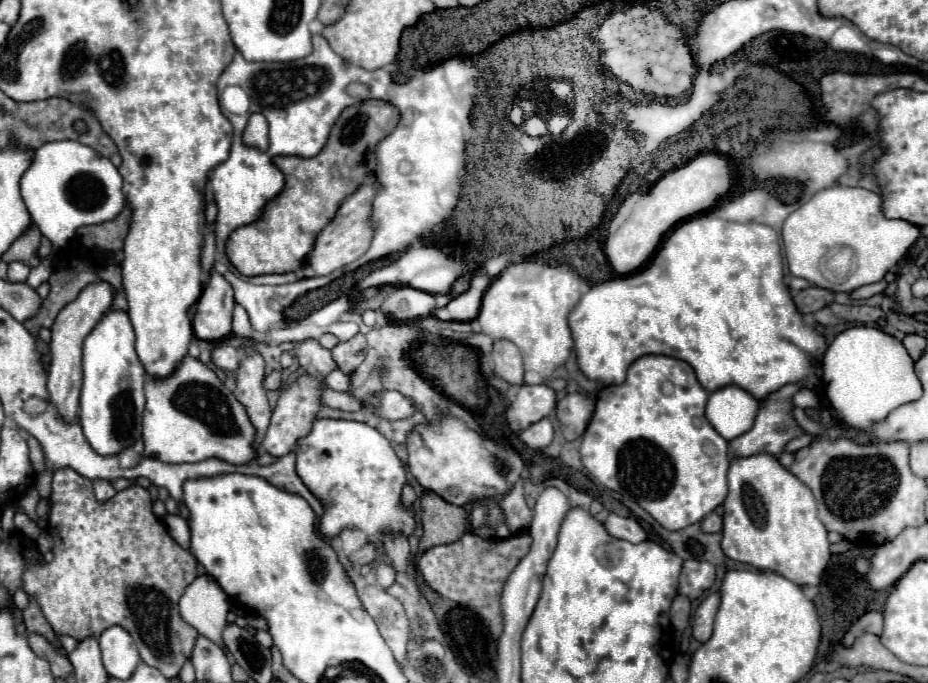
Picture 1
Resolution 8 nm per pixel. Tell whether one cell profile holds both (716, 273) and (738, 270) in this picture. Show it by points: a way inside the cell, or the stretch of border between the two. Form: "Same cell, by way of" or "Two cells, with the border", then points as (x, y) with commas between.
Same cell, by way of (727, 265)

